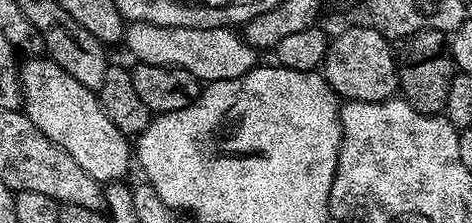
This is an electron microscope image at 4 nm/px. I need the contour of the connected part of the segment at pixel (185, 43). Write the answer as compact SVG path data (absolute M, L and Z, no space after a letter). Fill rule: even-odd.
M135 20L127 23L124 37L127 48L140 64L168 66L188 70L196 79L231 80L248 74L259 63L259 53L246 40L241 31L225 28L185 28L184 26L156 26Z

